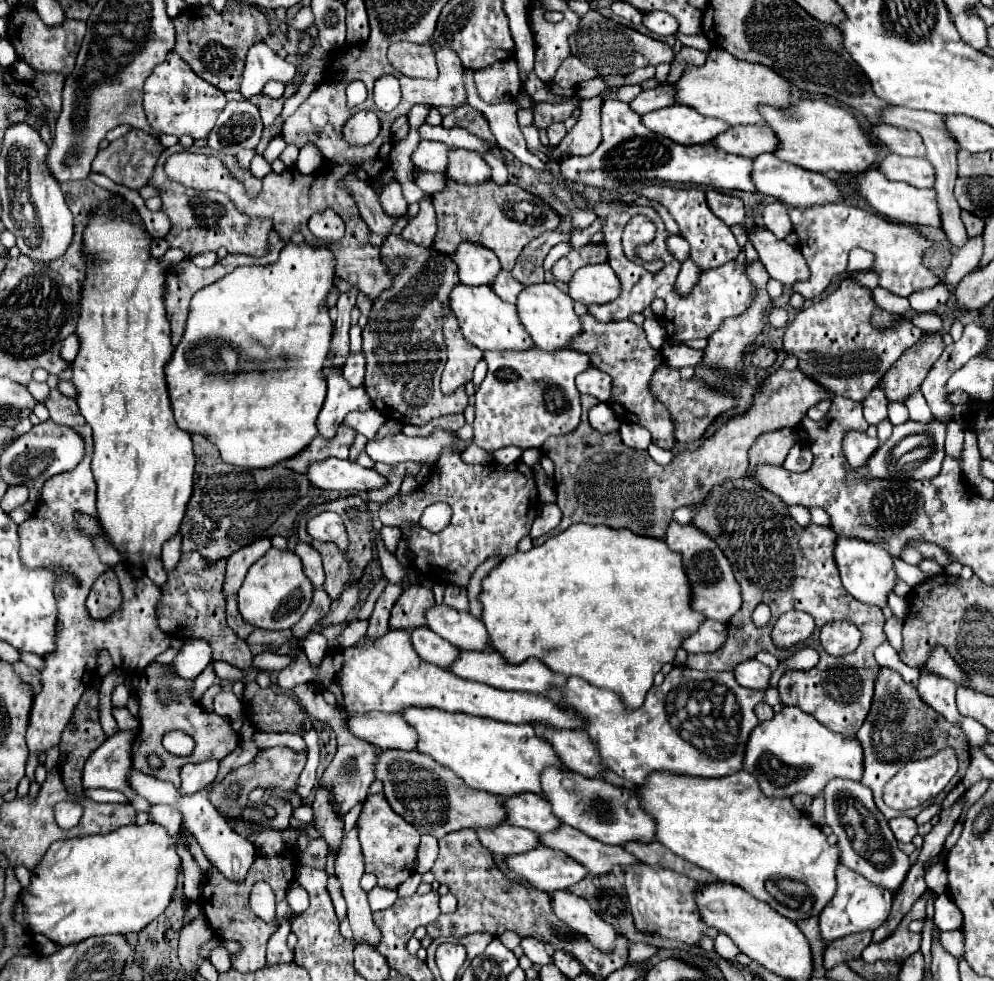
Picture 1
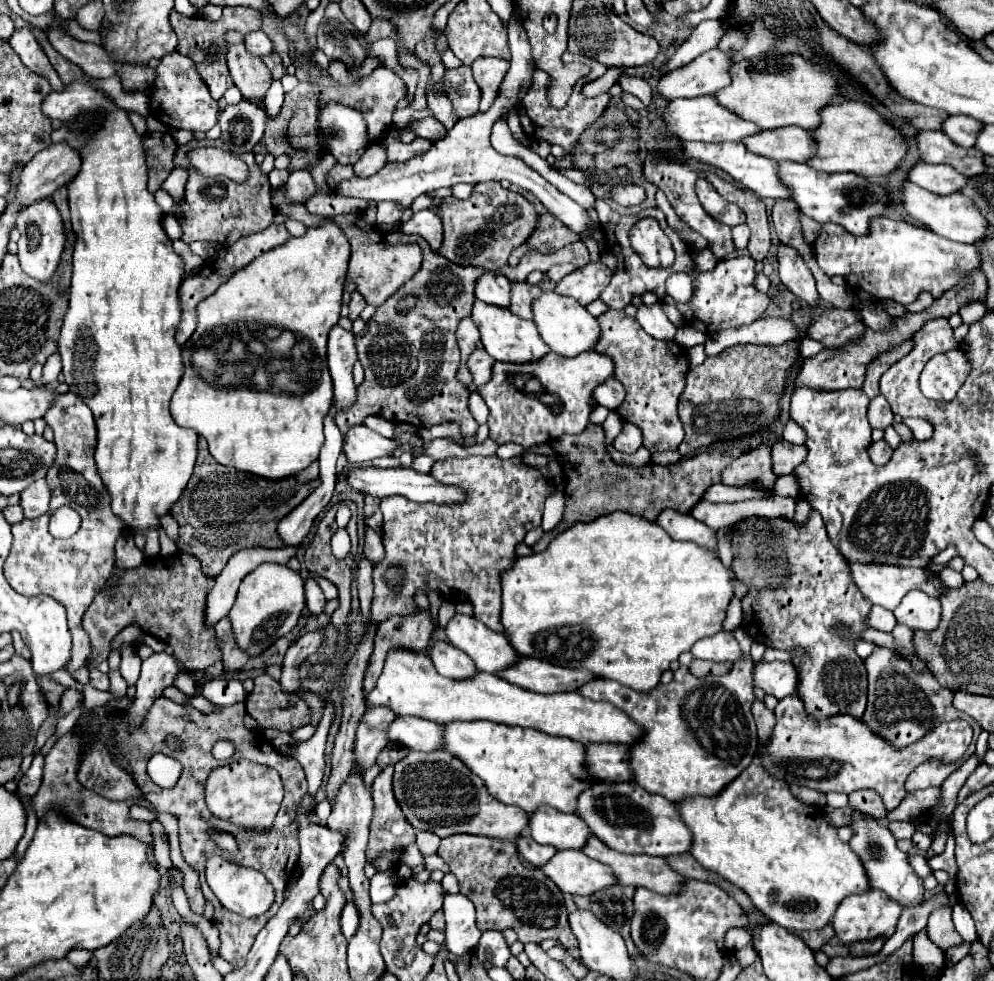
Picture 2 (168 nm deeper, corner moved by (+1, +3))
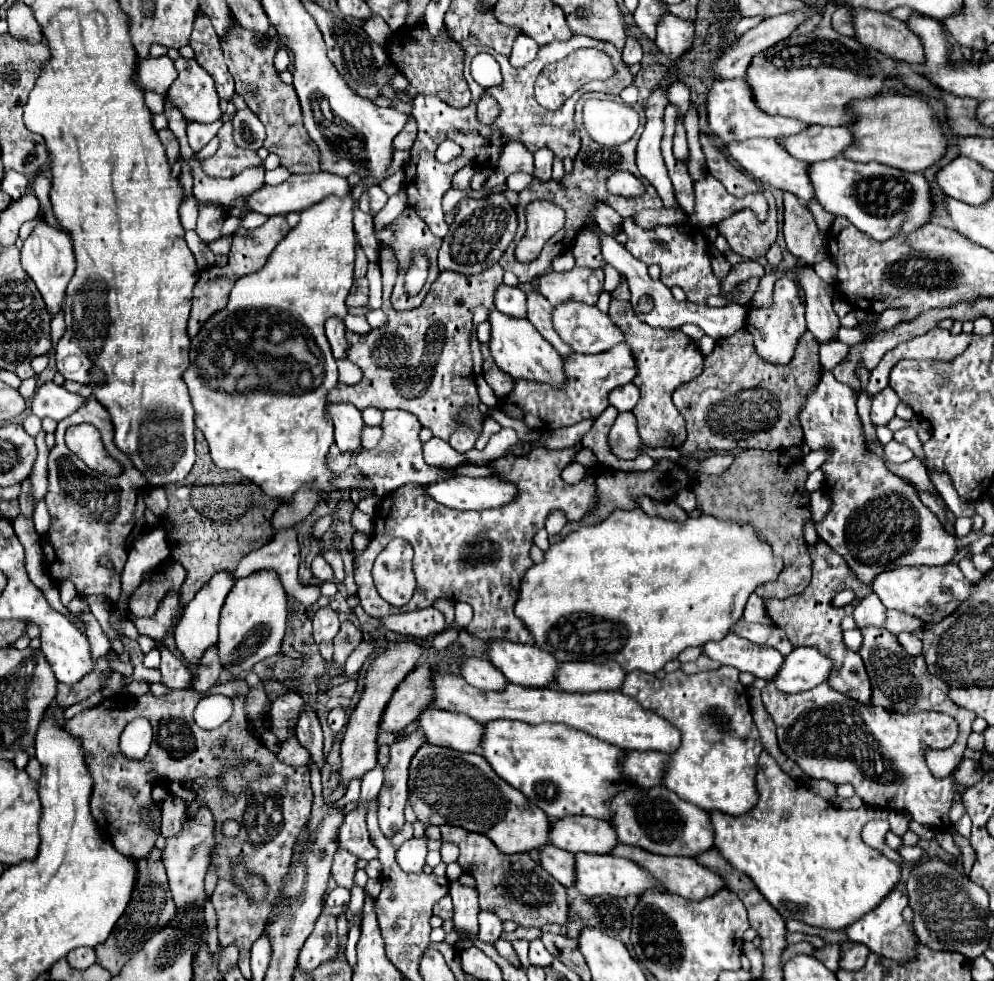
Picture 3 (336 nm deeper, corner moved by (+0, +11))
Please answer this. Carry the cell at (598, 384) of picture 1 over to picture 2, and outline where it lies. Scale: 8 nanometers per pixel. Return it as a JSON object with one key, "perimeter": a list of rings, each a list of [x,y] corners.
{"perimeter":[[[609,377],[609,381],[603,381],[601,385],[597,385],[597,389],[593,389],[593,397],[599,405],[615,411],[625,397],[625,389],[615,377]]]}

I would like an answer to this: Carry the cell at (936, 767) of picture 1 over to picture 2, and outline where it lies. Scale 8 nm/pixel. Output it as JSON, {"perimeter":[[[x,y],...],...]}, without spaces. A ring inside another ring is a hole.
{"perimeter":[[[785,697],[775,707],[777,723],[771,731],[771,737],[759,749],[759,759],[765,765],[765,771],[771,777],[783,779],[789,785],[799,783],[821,793],[845,793],[857,789],[875,789],[887,811],[893,811],[905,797],[905,779],[907,775],[925,761],[941,761],[945,765],[957,763],[969,743],[971,727],[967,721],[949,721],[937,725],[909,749],[893,749],[887,741],[877,737],[861,719],[851,715],[837,715],[831,719],[817,721],[809,717],[803,709],[799,697]],[[809,773],[809,777],[807,777]]]}

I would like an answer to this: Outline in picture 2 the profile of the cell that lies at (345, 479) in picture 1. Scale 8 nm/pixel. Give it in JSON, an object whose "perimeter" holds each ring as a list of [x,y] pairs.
{"perimeter":[[[353,467],[349,469],[349,473],[345,475],[345,481],[351,485],[353,491],[359,491],[363,495],[373,495],[373,497],[389,497],[389,495],[403,495],[411,501],[417,501],[417,503],[427,503],[427,501],[433,501],[433,503],[459,503],[465,499],[465,495],[461,493],[459,487],[453,487],[453,485],[441,485],[439,481],[435,481],[431,475],[421,475],[413,469],[401,469],[401,467],[395,467],[395,469],[375,469],[375,467]]]}

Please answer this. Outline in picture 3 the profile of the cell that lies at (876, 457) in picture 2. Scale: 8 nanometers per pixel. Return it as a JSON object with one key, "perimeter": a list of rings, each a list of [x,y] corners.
{"perimeter":[[[890,441],[888,445],[884,445],[884,453],[886,453],[888,461],[892,461],[892,463],[906,463],[906,461],[914,459],[914,453],[906,445],[900,445],[896,441]]]}

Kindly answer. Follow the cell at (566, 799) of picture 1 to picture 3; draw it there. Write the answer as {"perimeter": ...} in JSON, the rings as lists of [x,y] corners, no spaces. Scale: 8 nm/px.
{"perimeter":[[[630,787],[612,801],[614,819],[612,827],[618,833],[618,841],[626,845],[642,847],[656,855],[682,855],[682,857],[696,857],[714,845],[714,827],[710,823],[710,815],[688,801],[682,801],[676,793],[670,793],[666,787],[652,787],[652,789],[636,789]]]}

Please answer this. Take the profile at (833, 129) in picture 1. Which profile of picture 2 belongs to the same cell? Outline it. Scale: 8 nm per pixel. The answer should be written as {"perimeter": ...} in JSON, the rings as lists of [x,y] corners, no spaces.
{"perimeter":[[[863,101],[829,103],[819,113],[821,125],[813,129],[817,137],[817,153],[807,161],[809,167],[827,173],[859,173],[861,177],[883,177],[891,173],[907,153],[907,145],[899,131]]]}

